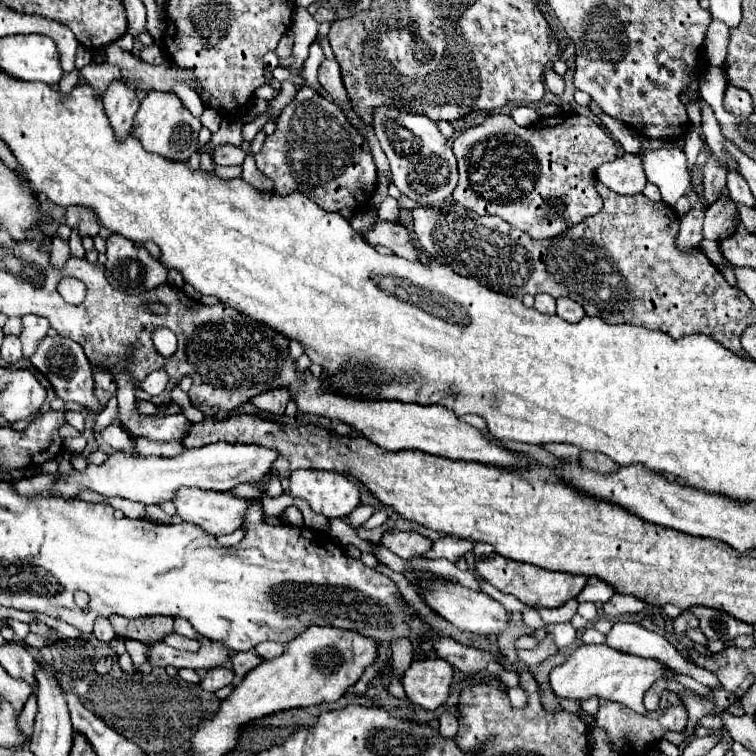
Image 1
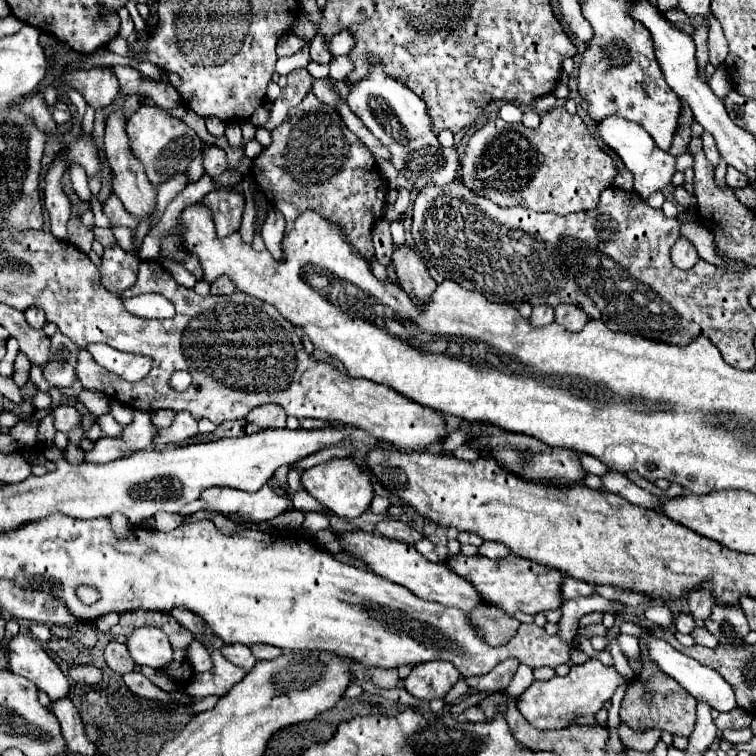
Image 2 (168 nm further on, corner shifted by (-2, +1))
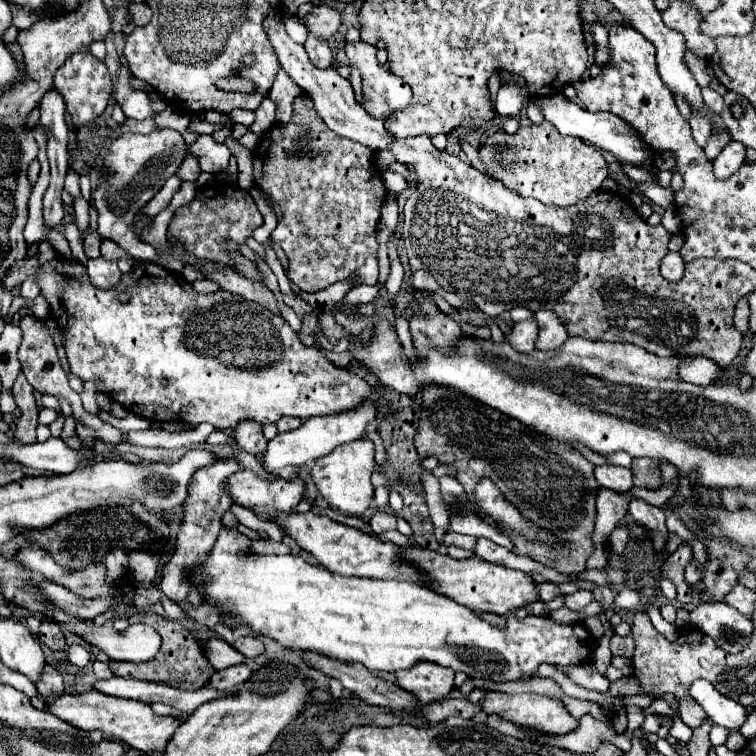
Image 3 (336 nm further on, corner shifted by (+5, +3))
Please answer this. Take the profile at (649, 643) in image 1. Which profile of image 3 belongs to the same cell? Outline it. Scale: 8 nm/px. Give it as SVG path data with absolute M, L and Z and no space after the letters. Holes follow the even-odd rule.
M695 680L691 684L689 694L695 698L695 702L705 710L705 714L719 726L729 728L729 730L739 730L741 724L745 724L747 710L737 704L735 700L729 700L721 696L713 684L707 680Z

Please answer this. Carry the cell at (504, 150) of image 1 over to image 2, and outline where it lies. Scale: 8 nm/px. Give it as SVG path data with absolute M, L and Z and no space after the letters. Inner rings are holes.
M564 106L560 108L552 108L550 112L546 112L542 116L542 122L538 128L526 128L524 124L508 124L504 122L502 118L496 118L492 122L488 122L484 128L480 128L478 132L474 132L474 136L470 136L466 148L464 148L464 156L462 156L462 162L460 162L460 180L464 182L464 186L468 186L468 190L472 190L474 194L484 194L484 198L496 202L498 206L524 206L528 210L536 210L536 212L554 212L554 214L560 214L560 216L566 216L566 214L572 214L572 212L580 212L580 210L592 210L598 206L598 198L600 198L600 192L608 186L612 186L614 182L614 176L616 176L616 166L614 166L614 160L612 156L606 152L606 148L590 134L586 122L578 116L578 114L570 114L566 112Z

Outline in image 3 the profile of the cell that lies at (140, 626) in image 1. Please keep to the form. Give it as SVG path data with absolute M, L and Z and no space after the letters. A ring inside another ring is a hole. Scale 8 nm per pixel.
M143 612L137 616L139 622L151 624L163 638L161 650L159 654L153 658L153 662L143 662L143 664L125 664L125 662L111 662L109 668L113 670L115 676L135 676L135 678L143 678L143 680L159 680L165 684L171 684L175 688L181 690L199 690L203 686L207 686L209 676L213 676L215 668L209 664L209 660L205 658L205 652L201 652L195 636L181 624L175 620L167 620L159 614L153 612Z

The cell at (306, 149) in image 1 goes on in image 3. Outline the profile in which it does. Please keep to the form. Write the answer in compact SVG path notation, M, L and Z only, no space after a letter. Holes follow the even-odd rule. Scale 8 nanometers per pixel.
M299 96L295 102L293 102L293 118L289 124L285 126L277 126L273 128L259 144L259 154L253 154L253 176L255 176L255 184L257 188L261 188L269 198L271 198L271 204L273 204L273 210L277 214L277 228L273 230L271 234L271 240L275 244L279 244L285 254L289 256L289 268L287 268L287 278L291 282L295 282L301 290L305 292L319 292L319 290L325 290L327 286L339 282L339 280L355 280L353 286L359 286L359 284L377 284L377 274L379 274L379 268L377 268L377 240L375 240L375 232L377 232L377 224L379 224L379 214L381 214L381 206L385 202L385 186L383 182L379 184L381 180L381 174L377 172L375 164L373 164L373 150L363 146L363 144L357 144L349 138L341 138L337 136L333 130L327 128L327 124L317 116L315 108L313 108L313 100L309 100L309 96Z

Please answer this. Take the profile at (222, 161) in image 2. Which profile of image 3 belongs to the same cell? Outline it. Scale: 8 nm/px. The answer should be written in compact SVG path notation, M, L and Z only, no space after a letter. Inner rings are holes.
M187 154L185 160L183 160L183 164L181 164L181 168L177 170L177 176L179 176L181 180L195 182L195 180L199 178L199 174L201 174L201 170L199 170L199 160L197 160L197 156Z

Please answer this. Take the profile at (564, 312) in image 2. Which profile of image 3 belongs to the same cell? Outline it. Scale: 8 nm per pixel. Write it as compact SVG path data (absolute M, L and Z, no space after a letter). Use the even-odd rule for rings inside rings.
M539 310L535 314L535 320L539 326L539 336L537 336L537 344L535 344L537 350L555 350L569 338L565 326L553 312Z

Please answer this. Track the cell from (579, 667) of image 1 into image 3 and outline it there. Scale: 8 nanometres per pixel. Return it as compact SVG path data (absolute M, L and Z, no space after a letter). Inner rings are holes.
M487 692L481 700L481 710L491 716L497 714L507 722L513 722L523 728L533 728L543 734L567 734L577 728L577 720L565 710L565 706L559 700L539 696L539 694L505 694L505 692Z

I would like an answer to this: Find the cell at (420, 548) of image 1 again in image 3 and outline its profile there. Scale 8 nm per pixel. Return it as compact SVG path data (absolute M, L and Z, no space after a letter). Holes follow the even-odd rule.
M375 512L371 516L369 524L373 528L373 534L377 534L377 536L383 534L383 532L387 532L387 530L399 530L405 536L411 536L413 534L411 532L411 526L403 518L397 518L397 516L389 514L389 512Z

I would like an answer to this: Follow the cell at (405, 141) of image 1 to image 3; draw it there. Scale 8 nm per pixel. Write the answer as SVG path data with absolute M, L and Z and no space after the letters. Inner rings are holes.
M345 42L349 62L359 68L363 78L363 102L361 106L373 116L381 118L387 110L403 110L411 102L411 88L389 70L379 68L375 58L377 48L371 44Z

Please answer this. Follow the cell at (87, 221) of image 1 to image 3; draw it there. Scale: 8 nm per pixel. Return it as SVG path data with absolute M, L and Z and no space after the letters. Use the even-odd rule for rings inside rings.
M104 238L101 240L100 253L105 260L119 260L126 254L125 250L121 250L117 244L113 244L111 240Z

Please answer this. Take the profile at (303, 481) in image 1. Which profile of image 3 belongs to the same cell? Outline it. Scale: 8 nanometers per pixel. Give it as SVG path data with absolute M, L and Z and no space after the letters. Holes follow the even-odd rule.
M367 438L341 444L337 446L329 456L323 456L315 462L313 466L313 482L319 490L319 494L329 502L331 508L349 514L349 516L361 516L373 500L373 484L371 484L371 474L375 470L375 450L373 442Z

